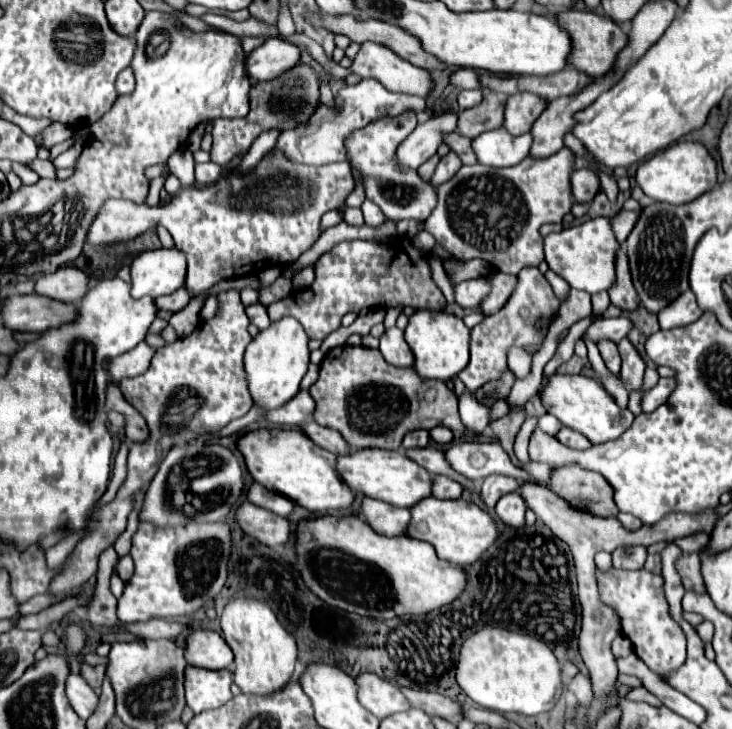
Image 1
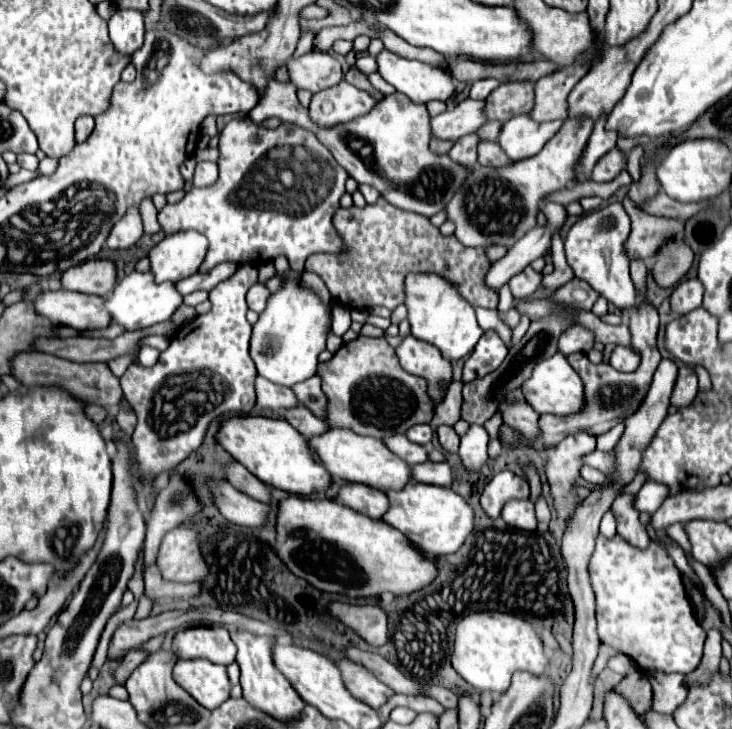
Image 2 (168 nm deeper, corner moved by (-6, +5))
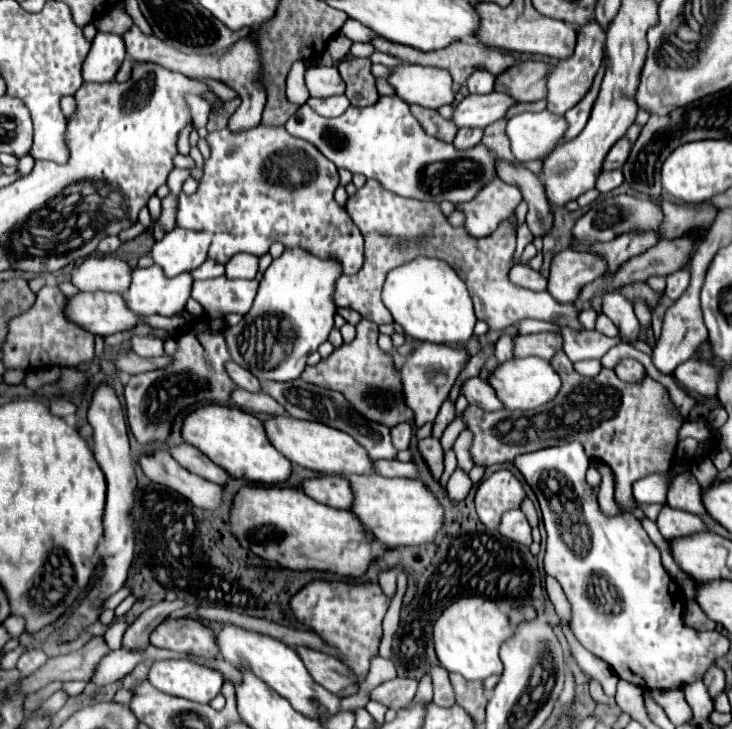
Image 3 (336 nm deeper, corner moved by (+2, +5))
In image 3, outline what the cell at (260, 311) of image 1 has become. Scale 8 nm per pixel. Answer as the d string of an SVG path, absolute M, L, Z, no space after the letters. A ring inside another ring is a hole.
M212 278L200 280L192 286L192 298L198 300L204 308L204 316L216 318L230 312L246 314L254 302L258 280L240 280L240 278Z

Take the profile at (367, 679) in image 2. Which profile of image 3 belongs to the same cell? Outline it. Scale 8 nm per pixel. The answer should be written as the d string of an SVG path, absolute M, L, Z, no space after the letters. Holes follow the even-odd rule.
M296 646L294 648L296 654L300 656L300 660L304 662L304 666L308 668L310 676L316 680L316 684L324 686L328 692L336 694L342 688L356 684L358 680L348 672L348 668L340 666L340 660L320 652L320 650L312 650L312 648L302 648Z

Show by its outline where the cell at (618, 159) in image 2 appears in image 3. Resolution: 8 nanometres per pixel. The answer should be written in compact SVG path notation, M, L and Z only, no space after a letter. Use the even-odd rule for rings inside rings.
M622 138L620 142L616 142L612 146L612 150L608 152L606 160L604 160L604 170L614 170L614 168L622 168L628 154L630 154L630 148L632 148L632 142L628 138Z

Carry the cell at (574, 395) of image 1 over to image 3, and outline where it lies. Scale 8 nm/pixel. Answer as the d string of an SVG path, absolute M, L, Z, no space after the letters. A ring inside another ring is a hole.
M512 358L506 360L502 364L498 364L490 376L488 376L488 384L494 388L498 400L504 404L504 408L508 410L532 410L538 408L540 404L546 404L548 400L552 400L556 396L556 392L560 390L560 376L556 376L554 368L550 366L548 360L542 358Z

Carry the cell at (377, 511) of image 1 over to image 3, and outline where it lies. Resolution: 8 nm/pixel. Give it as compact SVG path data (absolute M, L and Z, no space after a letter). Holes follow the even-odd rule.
M344 476L306 478L302 480L302 490L316 502L322 502L332 508L350 510L352 506L352 490L350 490L348 478Z

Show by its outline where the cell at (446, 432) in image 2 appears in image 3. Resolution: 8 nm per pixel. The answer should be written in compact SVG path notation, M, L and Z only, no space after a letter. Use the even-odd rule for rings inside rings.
M424 438L418 442L418 452L422 460L426 462L430 474L434 480L440 480L442 470L444 470L444 452L440 448L440 440L436 438Z

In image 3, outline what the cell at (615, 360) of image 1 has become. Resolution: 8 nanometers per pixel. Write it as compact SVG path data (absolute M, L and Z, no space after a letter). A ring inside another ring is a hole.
M630 358L620 360L614 372L616 372L616 376L618 376L620 380L624 380L624 382L632 382L632 380L634 380L634 382L642 382L644 376L646 376L646 368L644 368L640 362L630 360Z

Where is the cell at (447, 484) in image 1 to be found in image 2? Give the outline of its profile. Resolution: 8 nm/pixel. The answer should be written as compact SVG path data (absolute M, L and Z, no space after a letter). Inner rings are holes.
M428 462L412 466L412 478L424 484L436 486L452 486L452 468L446 462Z

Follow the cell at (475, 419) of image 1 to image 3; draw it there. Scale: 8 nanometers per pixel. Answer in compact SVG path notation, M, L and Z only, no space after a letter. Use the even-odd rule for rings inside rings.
M456 470L456 472L452 474L448 486L446 486L446 490L448 490L448 500L450 500L452 504L464 502L464 498L466 498L468 492L470 492L470 488L472 488L472 482L470 482L468 474L462 472L462 470Z

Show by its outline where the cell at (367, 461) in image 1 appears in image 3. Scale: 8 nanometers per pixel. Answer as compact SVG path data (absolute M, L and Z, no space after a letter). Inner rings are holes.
M272 416L264 420L264 430L270 440L270 444L282 452L292 464L300 464L304 468L310 468L320 474L338 474L338 476L350 476L350 474L370 474L374 472L372 460L368 454L364 454L364 448L352 440L352 436L346 436L344 432L330 428L320 422L308 422L298 420L292 416Z

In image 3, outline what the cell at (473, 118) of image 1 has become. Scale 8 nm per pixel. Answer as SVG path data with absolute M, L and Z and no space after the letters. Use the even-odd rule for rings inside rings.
M524 60L508 70L504 70L500 76L496 76L496 92L506 92L518 102L534 102L546 98L546 80L552 72L552 66L538 60Z

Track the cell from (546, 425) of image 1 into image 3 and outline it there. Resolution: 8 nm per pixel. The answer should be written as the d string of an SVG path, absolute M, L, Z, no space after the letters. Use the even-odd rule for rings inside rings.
M558 350L556 356L552 356L550 364L558 372L558 376L562 380L562 388L560 388L556 400L542 404L540 408L534 408L532 412L512 412L512 410L502 410L502 408L488 412L488 410L482 410L480 406L474 406L474 404L466 406L462 416L464 416L468 430L474 436L472 446L470 446L472 462L476 466L486 468L492 464L512 462L518 454L526 454L526 452L534 452L534 450L542 450L542 448L550 448L550 446L560 446L566 442L580 442L584 446L584 452L588 458L594 458L594 460L608 464L612 468L612 472L616 474L616 500L622 506L634 508L632 482L638 478L646 478L650 474L668 472L672 468L674 450L678 444L678 430L680 430L684 420L682 420L678 408L674 406L674 402L670 400L668 390L662 384L654 382L650 376L646 376L644 382L636 382L636 384L620 382L618 376L606 368L594 378L580 376L574 370L568 356L564 354L564 350Z

